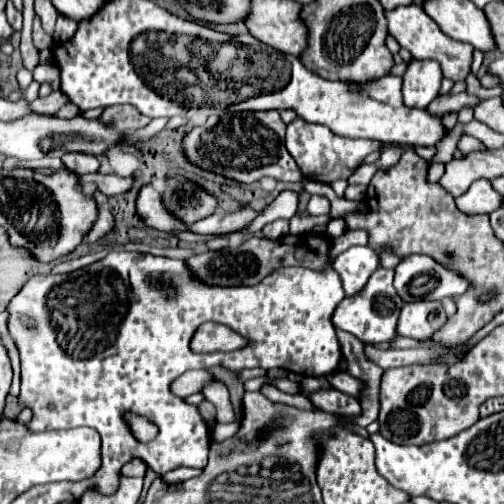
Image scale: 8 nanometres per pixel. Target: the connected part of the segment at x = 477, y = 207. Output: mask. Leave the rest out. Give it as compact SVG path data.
M479 179L477 183L471 183L469 191L465 191L465 195L459 195L455 199L457 209L467 215L491 213L499 207L499 203L501 203L501 195L491 187L487 179Z

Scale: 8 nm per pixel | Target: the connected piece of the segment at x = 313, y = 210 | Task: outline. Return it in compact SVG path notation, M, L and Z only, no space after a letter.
M311 195L311 201L307 205L309 215L325 215L325 213L329 213L329 209L331 209L331 203L329 203L327 197L323 197L323 195Z

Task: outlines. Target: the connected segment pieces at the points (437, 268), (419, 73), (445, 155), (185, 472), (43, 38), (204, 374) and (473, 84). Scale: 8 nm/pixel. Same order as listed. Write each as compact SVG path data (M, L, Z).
M409 255L395 267L395 291L409 301L437 301L467 291L469 283L427 255Z
M411 59L403 73L403 103L405 107L427 107L441 85L441 67L433 59Z
M455 129L455 131L451 131L451 135L447 137L447 139L443 139L439 145L437 145L437 155L435 155L435 159L429 161L429 166L442 162L448 163L453 158L453 151L455 151L455 143L457 143L457 139L459 139L459 131Z
M173 469L173 471L169 471L165 477L163 477L163 483L167 483L167 485L177 485L177 483L183 483L183 481L187 481L189 477L197 477L201 471L191 471L191 475L189 475L189 469Z
M35 15L33 21L33 43L38 50L47 49L52 41L52 37L47 35L41 25L41 21L37 15Z
M205 369L187 371L187 373L183 373L181 377L177 377L177 379L171 383L171 391L173 391L177 397L189 397L189 395L193 395L193 393L199 393L201 387L203 387L207 381L213 381L213 375L209 375L209 371L205 371Z
M469 75L465 83L467 83L467 89L465 89L465 91L477 95L477 97L481 97L481 99L487 99L487 97L499 97L499 95L502 95L503 93L502 87L497 87L497 89L485 89L485 87L479 83L479 79L473 77L473 75Z

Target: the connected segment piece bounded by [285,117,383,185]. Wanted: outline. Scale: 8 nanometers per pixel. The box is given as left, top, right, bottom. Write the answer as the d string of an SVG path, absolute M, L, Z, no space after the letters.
M295 117L295 121L287 125L285 145L307 179L327 183L327 185L339 179L349 179L365 163L365 157L369 153L383 149L383 143L369 141L369 139L345 139L341 135L333 135L333 131L321 127L319 123L305 123L305 119L301 117Z

